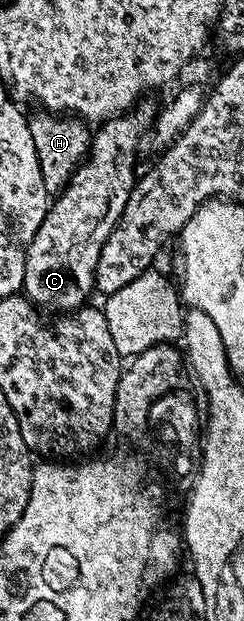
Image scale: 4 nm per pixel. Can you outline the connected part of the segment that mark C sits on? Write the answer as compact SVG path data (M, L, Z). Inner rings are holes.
M143 101L126 115L108 119L102 124L92 134L91 152L48 206L47 215L37 233L33 233L33 241L27 250L21 288L27 300L44 312L78 311L93 295L97 257L101 257L101 249L109 233L113 233L119 224L131 190L135 187L135 162L139 159L139 147L141 151L156 114L156 108Z

